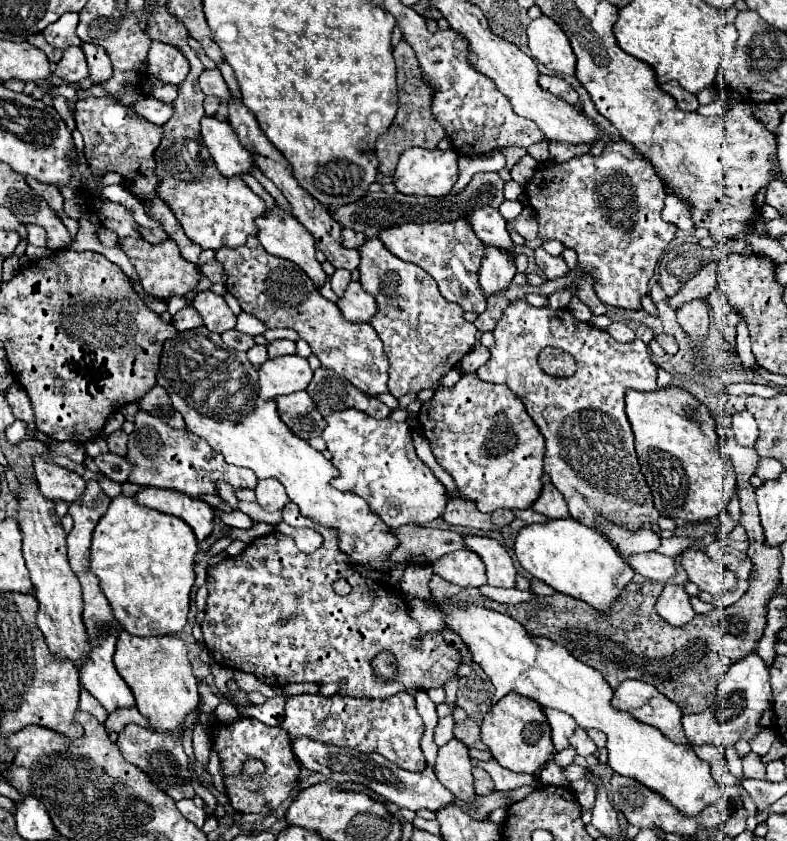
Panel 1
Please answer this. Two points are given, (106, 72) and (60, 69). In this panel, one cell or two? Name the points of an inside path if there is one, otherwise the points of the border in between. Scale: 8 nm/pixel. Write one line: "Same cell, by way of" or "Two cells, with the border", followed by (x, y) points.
Two cells, with the border (81, 47), (83, 49), (84, 55), (86, 56), (87, 68), (89, 69), (89, 77), (87, 79), (87, 82)

